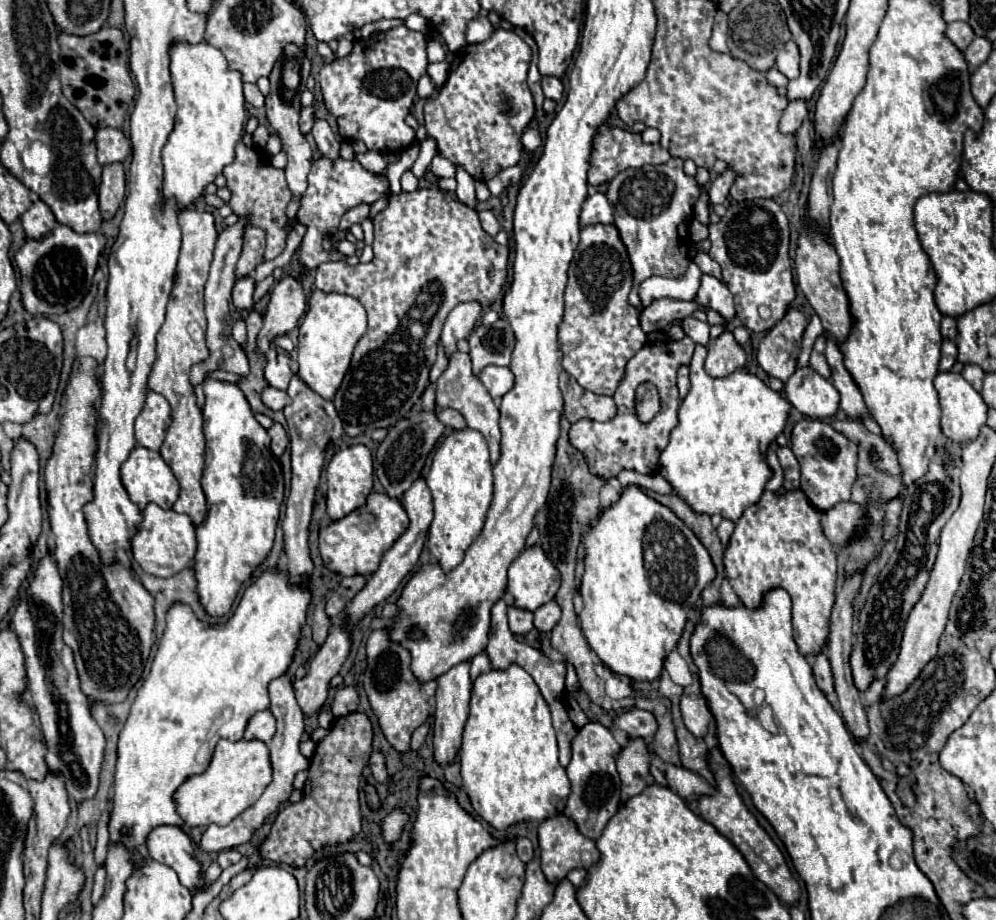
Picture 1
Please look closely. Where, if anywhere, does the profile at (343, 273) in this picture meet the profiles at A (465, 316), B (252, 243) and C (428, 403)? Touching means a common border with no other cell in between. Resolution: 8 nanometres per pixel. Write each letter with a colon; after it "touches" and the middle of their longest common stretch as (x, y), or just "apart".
A: touches (454, 307)
B: apart
C: touches (422, 393)

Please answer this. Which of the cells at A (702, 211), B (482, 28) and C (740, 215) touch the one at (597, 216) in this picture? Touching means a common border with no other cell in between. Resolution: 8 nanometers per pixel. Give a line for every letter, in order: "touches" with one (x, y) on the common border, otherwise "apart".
A: apart
B: apart
C: apart

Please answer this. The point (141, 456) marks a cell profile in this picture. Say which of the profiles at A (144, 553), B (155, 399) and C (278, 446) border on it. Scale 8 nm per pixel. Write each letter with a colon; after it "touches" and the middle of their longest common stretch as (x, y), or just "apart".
A: touches (158, 505)
B: touches (147, 447)
C: apart

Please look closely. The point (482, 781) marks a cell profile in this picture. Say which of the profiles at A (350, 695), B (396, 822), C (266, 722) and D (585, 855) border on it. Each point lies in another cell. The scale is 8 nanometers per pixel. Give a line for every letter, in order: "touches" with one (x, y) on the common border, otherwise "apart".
A: apart
B: apart
C: apart
D: touches (550, 817)

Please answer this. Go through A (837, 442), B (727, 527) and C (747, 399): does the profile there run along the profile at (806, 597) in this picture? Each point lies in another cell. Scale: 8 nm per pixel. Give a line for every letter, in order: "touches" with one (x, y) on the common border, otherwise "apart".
A: touches (810, 501)
B: touches (731, 535)
C: touches (749, 505)

